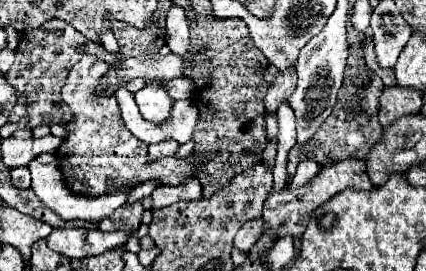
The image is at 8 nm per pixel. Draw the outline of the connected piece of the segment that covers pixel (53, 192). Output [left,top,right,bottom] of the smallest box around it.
[28,161,128,223]

